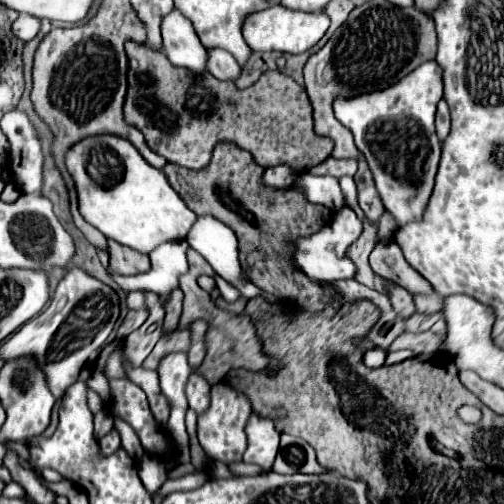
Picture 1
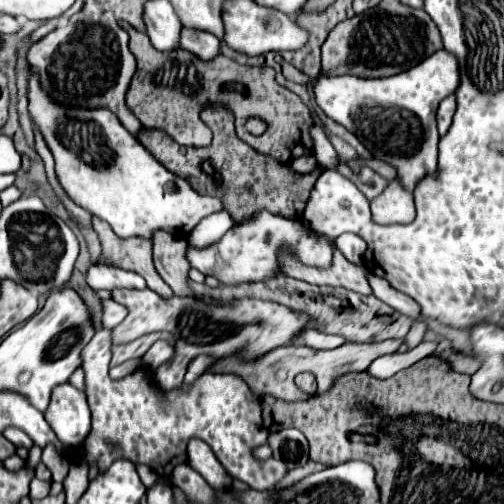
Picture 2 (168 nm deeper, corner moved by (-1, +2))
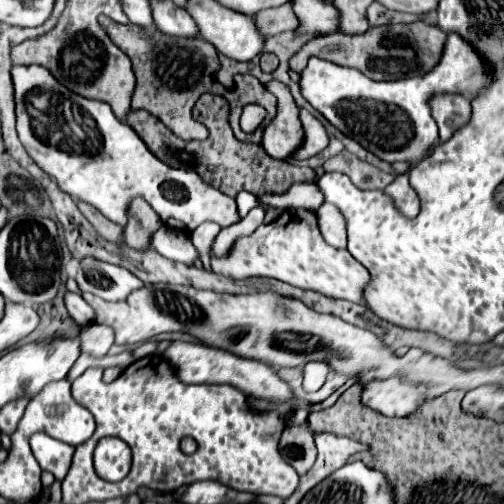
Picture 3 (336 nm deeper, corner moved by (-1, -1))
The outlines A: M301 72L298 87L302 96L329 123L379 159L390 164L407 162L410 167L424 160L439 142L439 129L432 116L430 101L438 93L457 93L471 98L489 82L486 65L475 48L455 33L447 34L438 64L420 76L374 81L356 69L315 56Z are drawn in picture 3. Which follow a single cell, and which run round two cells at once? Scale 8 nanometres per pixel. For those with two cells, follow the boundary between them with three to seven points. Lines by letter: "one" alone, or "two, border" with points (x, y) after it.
A: one

